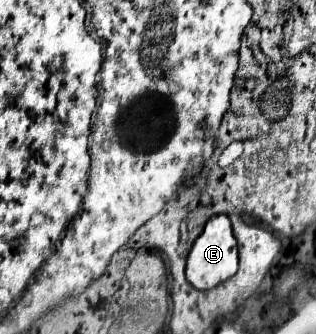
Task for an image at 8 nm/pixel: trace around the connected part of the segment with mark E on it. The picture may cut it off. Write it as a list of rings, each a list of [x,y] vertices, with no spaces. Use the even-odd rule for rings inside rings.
[[[215,215],[205,223],[203,233],[195,239],[193,249],[187,257],[187,281],[197,289],[207,291],[235,275],[235,271],[237,271],[237,241],[233,237],[231,223],[227,215]]]

